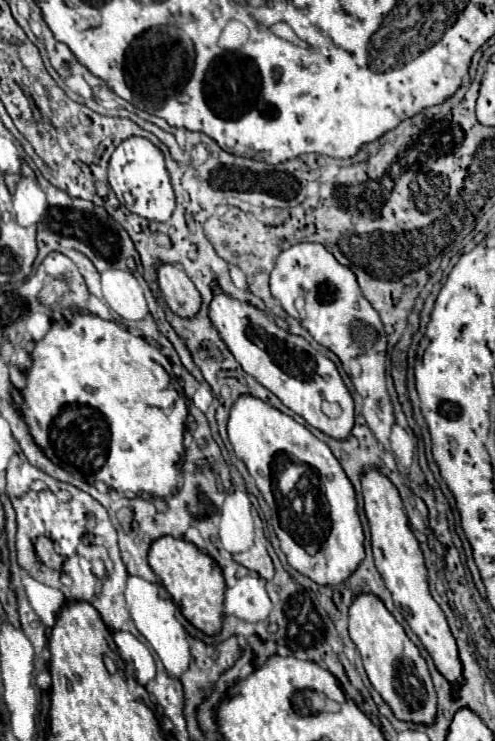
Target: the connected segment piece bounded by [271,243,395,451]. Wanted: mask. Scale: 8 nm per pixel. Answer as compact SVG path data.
M299 243L285 249L277 257L277 265L271 271L271 293L279 299L283 309L311 333L315 341L339 357L355 391L363 397L361 413L369 429L377 441L391 451L389 433L395 425L395 415L385 387L387 335L379 313L363 297L353 271L337 263L337 259L323 245Z

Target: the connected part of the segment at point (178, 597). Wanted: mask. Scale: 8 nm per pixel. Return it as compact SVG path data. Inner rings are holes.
M167 535L153 541L153 547L149 549L149 567L155 571L163 587L171 593L173 601L193 627L201 629L205 635L217 635L223 629L223 601L227 585L221 567L209 555L203 555L189 541Z

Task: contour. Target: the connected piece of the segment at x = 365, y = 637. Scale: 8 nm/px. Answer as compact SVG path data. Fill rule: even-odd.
M357 593L349 605L349 635L357 645L367 677L397 719L429 725L437 713L437 695L431 675L419 649L407 637L405 629L387 611L383 601L371 593Z

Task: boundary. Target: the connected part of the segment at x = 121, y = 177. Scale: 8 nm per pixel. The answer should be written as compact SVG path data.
M131 137L123 141L109 161L109 185L117 199L125 199L125 207L145 219L167 221L175 209L175 195L169 183L165 161L161 151L143 137Z

